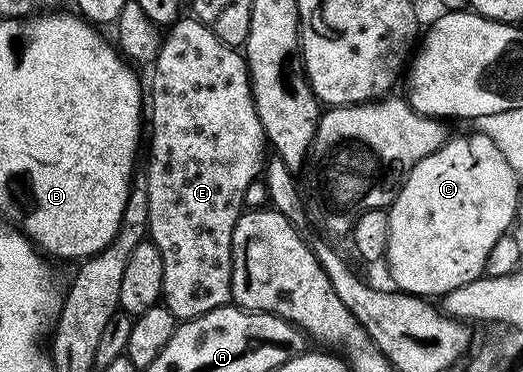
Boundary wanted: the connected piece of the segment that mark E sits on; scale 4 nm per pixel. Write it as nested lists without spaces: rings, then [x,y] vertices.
[[[178,19],[165,30],[161,38],[158,57],[152,64],[154,74],[148,81],[148,145],[150,141],[150,166],[146,169],[146,194],[148,195],[148,230],[149,240],[153,241],[163,257],[163,289],[161,304],[179,322],[191,321],[193,317],[204,315],[208,311],[216,311],[221,305],[231,304],[232,298],[232,231],[238,218],[244,212],[243,201],[248,185],[260,177],[264,162],[268,157],[266,132],[262,130],[260,119],[256,115],[256,103],[250,86],[250,72],[246,66],[246,58],[235,46],[225,45],[204,23],[196,19]]]

